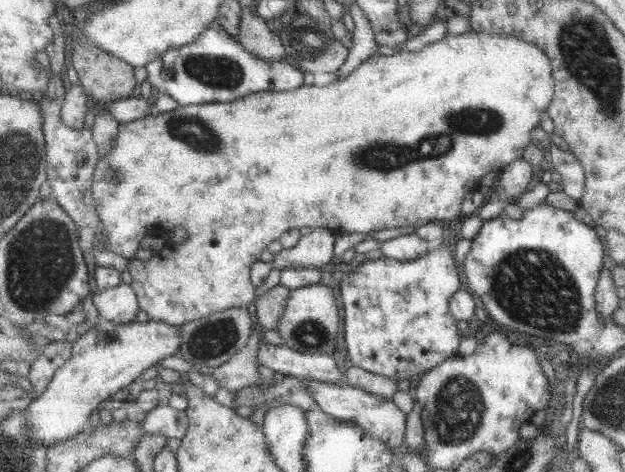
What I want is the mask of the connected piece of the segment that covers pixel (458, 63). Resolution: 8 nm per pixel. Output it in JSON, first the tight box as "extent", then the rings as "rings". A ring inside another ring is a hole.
{"extent":[93,31,554,327],"rings":[[[469,31],[457,35],[444,35],[444,38],[441,38],[437,41],[432,41],[422,47],[418,52],[408,52],[402,50],[402,52],[396,53],[392,56],[384,56],[376,54],[364,64],[360,65],[350,76],[340,79],[340,81],[333,81],[328,85],[318,87],[314,84],[312,85],[302,85],[296,90],[292,91],[262,91],[261,93],[252,93],[245,98],[237,99],[236,101],[222,102],[222,103],[210,103],[210,104],[191,104],[188,106],[178,106],[176,109],[173,109],[168,112],[158,113],[150,116],[145,116],[144,118],[139,118],[138,120],[133,120],[132,122],[121,123],[120,125],[120,136],[116,139],[115,144],[112,146],[109,154],[101,157],[98,161],[98,166],[96,167],[94,184],[93,184],[93,194],[95,198],[95,203],[97,210],[99,212],[101,222],[106,226],[108,234],[110,234],[110,247],[112,251],[122,257],[129,259],[128,262],[128,272],[132,278],[131,285],[134,287],[136,294],[138,295],[139,305],[141,310],[144,310],[148,314],[149,319],[154,319],[157,321],[164,321],[170,323],[171,325],[178,325],[182,327],[188,322],[193,320],[198,320],[199,318],[204,318],[205,316],[210,316],[214,312],[222,312],[222,310],[228,310],[230,308],[253,308],[256,300],[259,297],[260,289],[251,281],[251,272],[253,269],[253,264],[256,261],[260,260],[260,254],[262,250],[266,250],[274,240],[279,240],[279,238],[290,232],[290,230],[304,228],[304,226],[309,226],[312,229],[325,228],[325,229],[334,229],[335,231],[342,233],[353,233],[360,232],[360,234],[372,234],[374,232],[380,232],[380,230],[389,230],[392,228],[402,228],[402,226],[412,226],[417,227],[424,225],[427,222],[442,222],[444,220],[452,220],[455,217],[461,217],[460,213],[460,204],[463,201],[464,194],[468,192],[473,192],[474,190],[479,190],[480,178],[488,172],[495,172],[503,169],[505,166],[508,166],[510,162],[522,157],[524,148],[529,144],[529,139],[531,138],[530,130],[533,131],[534,127],[538,127],[540,122],[540,112],[546,110],[546,106],[550,104],[552,100],[552,94],[554,94],[554,79],[552,79],[552,72],[550,72],[550,61],[548,57],[544,55],[542,50],[538,49],[536,45],[530,44],[528,42],[522,41],[514,35],[495,35],[490,33],[484,33],[482,31]],[[174,226],[180,226],[180,228],[185,228],[187,231],[187,238],[184,242],[175,243],[173,248],[168,248],[168,256],[164,256],[162,252],[156,254],[152,260],[138,260],[133,259],[133,256],[136,256],[136,252],[140,250],[140,240],[146,238],[149,234],[156,234],[160,230],[156,230],[156,227],[162,227],[162,230],[174,230]]]}

